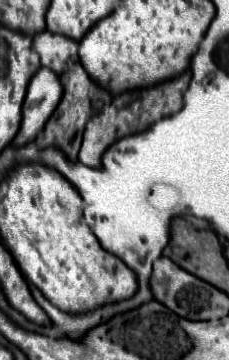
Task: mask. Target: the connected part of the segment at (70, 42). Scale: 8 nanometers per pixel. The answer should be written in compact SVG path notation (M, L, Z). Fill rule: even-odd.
M50 30L34 34L34 50L40 54L42 66L62 74L78 60L78 40Z

